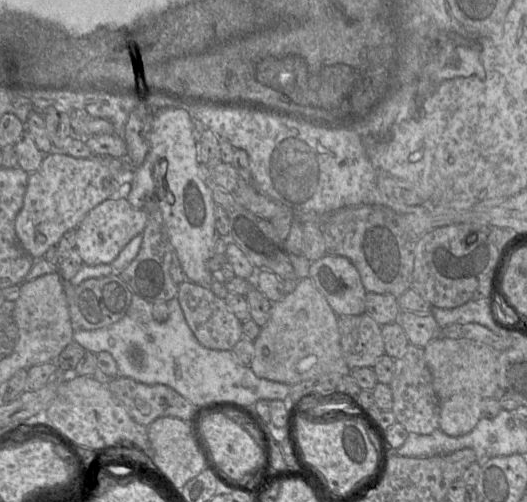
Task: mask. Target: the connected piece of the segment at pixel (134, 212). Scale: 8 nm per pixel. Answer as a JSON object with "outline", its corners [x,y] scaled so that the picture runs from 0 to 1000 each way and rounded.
{"outline":[[[213,390],[186,406],[144,456],[144,496],[159,528],[211,526],[249,476],[269,466],[279,438],[281,426],[273,416],[256,416],[228,390]]]}

